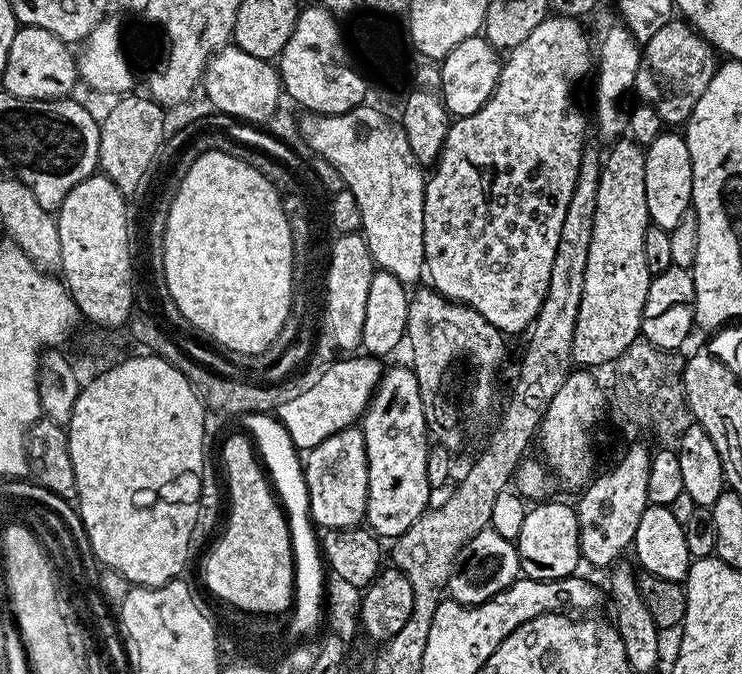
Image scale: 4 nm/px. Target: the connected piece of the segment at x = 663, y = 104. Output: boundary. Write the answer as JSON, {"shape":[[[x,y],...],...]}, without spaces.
{"shape":[[[673,18],[646,42],[634,92],[658,112],[665,125],[684,126],[694,106],[698,106],[698,98],[706,94],[706,86],[710,86],[710,78],[714,78],[717,67],[718,53],[705,36],[701,36],[687,19]]]}

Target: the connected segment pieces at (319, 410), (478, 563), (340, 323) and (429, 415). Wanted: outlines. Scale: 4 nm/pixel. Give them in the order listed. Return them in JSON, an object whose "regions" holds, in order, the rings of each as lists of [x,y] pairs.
{"regions":[[[[352,354],[349,360],[337,358],[306,390],[306,394],[298,394],[298,398],[290,398],[290,402],[282,402],[278,410],[280,425],[286,429],[297,450],[307,450],[318,446],[318,442],[326,442],[330,434],[338,434],[338,430],[353,427],[368,410],[372,394],[380,385],[382,375],[381,361],[367,354]]],[[[491,526],[483,528],[454,558],[448,575],[447,595],[459,604],[481,604],[493,600],[502,590],[521,579],[520,555],[513,541],[502,538]]],[[[346,232],[335,238],[337,240],[332,244],[332,257],[328,260],[328,281],[324,284],[324,312],[328,315],[326,331],[334,338],[337,349],[352,348],[348,350],[356,350],[360,348],[362,342],[362,321],[366,318],[366,293],[370,290],[370,278],[374,271],[374,265],[363,235]]],[[[431,286],[419,288],[415,289],[417,292],[411,293],[408,301],[406,348],[412,351],[410,367],[418,378],[418,394],[422,394],[422,410],[431,439],[441,449],[452,453],[464,444],[464,423],[475,412],[482,411],[496,392],[496,375],[504,360],[505,337],[494,326],[490,326],[490,322],[486,322],[486,318],[482,318],[478,310],[458,304],[455,300],[448,300]]]]}

